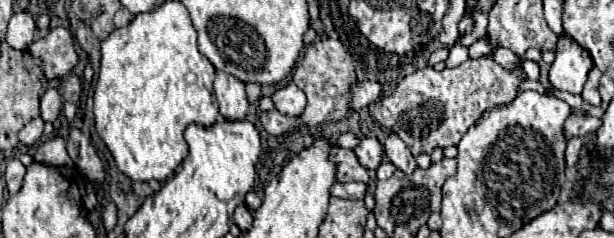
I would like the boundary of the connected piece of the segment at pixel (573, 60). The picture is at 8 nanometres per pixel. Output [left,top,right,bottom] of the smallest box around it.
[549,33,593,95]

